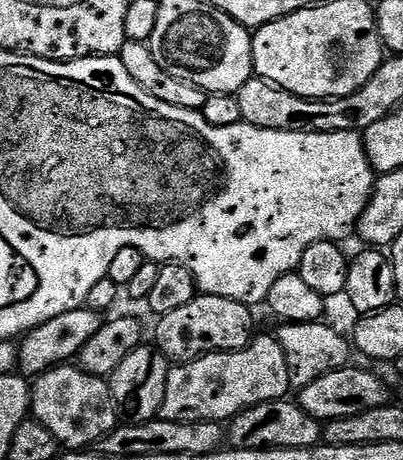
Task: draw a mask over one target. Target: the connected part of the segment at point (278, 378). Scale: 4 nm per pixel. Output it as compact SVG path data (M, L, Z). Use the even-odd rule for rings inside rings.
M257 336L242 350L222 350L219 354L174 365L167 376L160 417L167 422L225 424L247 408L284 399L290 390L283 348L276 337Z

